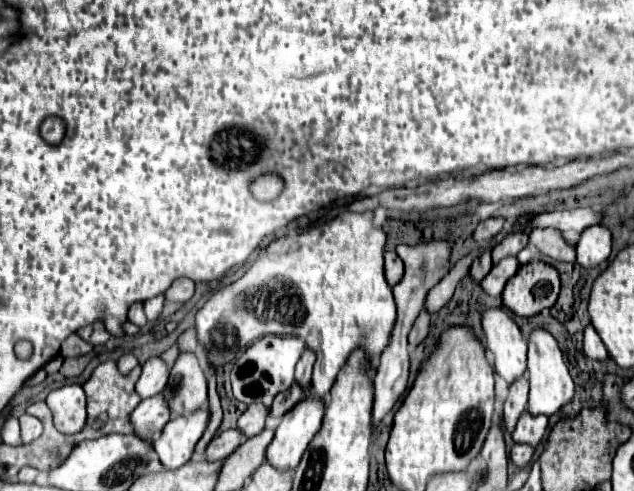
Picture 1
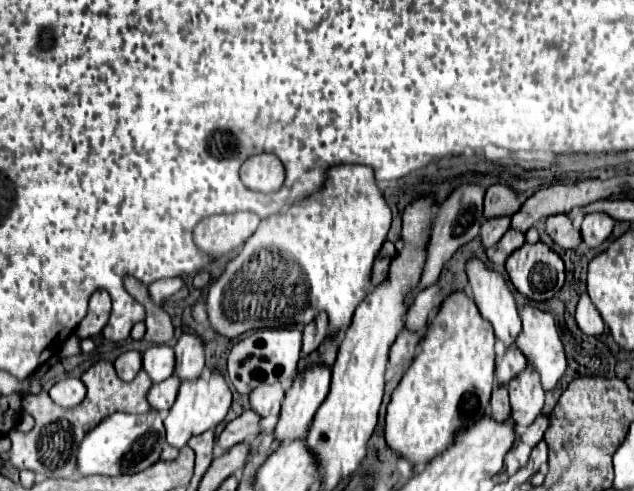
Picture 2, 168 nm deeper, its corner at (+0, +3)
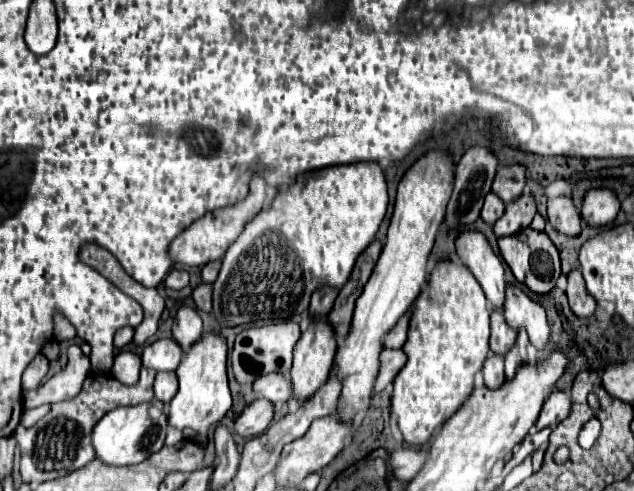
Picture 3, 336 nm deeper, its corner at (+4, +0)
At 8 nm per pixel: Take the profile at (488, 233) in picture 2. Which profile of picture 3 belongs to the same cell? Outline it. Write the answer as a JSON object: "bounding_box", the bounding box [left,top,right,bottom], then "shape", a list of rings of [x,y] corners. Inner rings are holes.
{"bounding_box":[482,193,504,225],"shape":[[[488,193],[484,207],[482,207],[482,219],[488,225],[494,225],[502,215],[504,215],[504,203],[494,193]]]}

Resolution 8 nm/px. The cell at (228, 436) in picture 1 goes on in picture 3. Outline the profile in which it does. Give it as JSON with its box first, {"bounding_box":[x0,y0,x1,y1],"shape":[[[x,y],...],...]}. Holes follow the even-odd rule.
{"bounding_box":[234,399,274,439],"shape":[[[256,399],[236,419],[234,433],[238,437],[252,439],[252,437],[256,437],[268,429],[272,417],[274,417],[274,407],[270,403],[266,403],[266,399]]]}

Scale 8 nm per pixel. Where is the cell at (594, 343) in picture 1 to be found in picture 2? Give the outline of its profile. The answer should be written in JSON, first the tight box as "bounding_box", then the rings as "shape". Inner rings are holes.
{"bounding_box":[576,292,604,336],"shape":[[[584,292],[576,304],[576,322],[578,326],[582,328],[582,332],[586,334],[592,334],[592,336],[598,336],[604,332],[604,322],[602,322],[602,316],[600,312],[596,310],[596,306],[592,304],[592,300],[588,298],[588,294]]]}

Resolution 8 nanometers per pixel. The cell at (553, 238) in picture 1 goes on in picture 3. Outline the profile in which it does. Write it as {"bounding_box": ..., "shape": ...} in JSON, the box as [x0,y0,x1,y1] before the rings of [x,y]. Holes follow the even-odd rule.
{"bounding_box":[548,195,582,237],"shape":[[[566,195],[548,199],[548,221],[558,233],[564,233],[568,237],[580,235],[580,225],[582,225],[580,213],[574,207],[572,199]]]}

